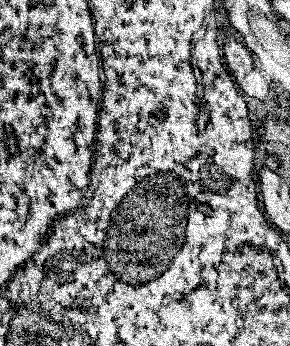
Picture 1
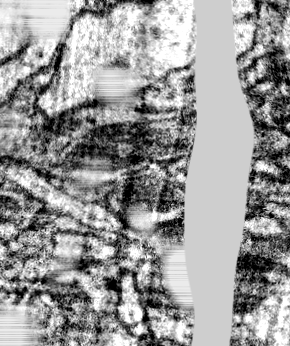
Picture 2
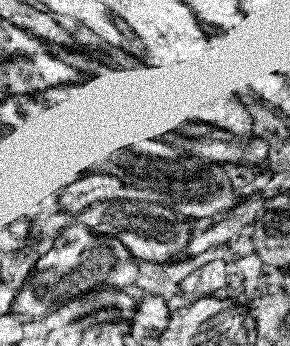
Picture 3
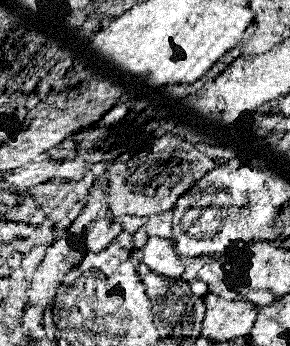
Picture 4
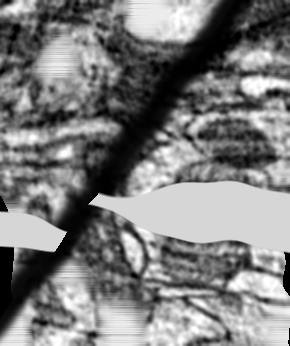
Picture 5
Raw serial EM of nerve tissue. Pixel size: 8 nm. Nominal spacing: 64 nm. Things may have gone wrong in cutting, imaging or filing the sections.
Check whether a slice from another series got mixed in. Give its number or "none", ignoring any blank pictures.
1

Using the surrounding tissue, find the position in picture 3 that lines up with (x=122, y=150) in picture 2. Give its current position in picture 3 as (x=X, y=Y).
(x=161, y=180)

